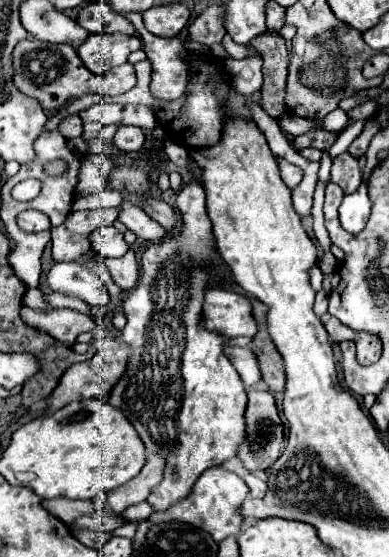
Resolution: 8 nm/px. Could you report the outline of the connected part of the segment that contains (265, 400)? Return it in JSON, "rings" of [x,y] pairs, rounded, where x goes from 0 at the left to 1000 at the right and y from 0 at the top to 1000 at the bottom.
{"rings":[[[643,700],[638,704],[638,732],[632,732],[632,790],[612,808],[612,822],[627,829],[627,840],[689,844],[699,837],[699,829],[720,819],[725,794],[730,794],[730,765],[720,758],[699,704]]]}

